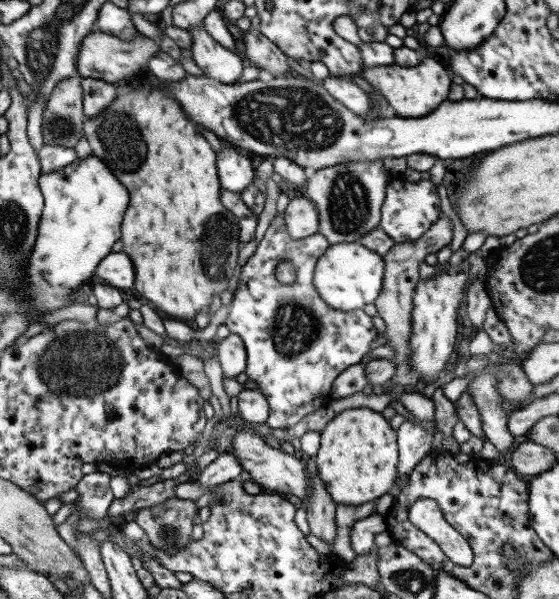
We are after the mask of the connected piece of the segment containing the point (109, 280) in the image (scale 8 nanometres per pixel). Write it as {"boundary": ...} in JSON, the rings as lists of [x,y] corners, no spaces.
{"boundary":[[[122,250],[107,254],[93,272],[102,283],[116,287],[126,293],[134,289],[135,272],[132,260]]]}

